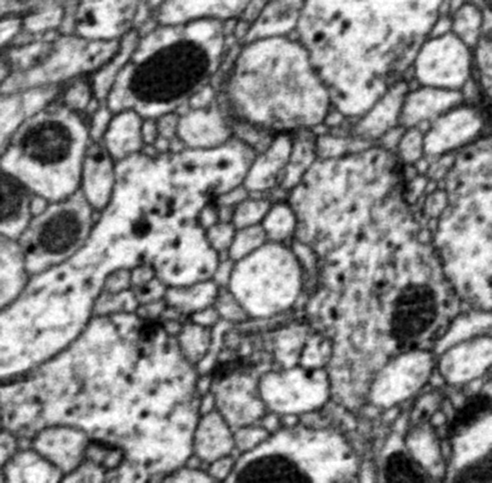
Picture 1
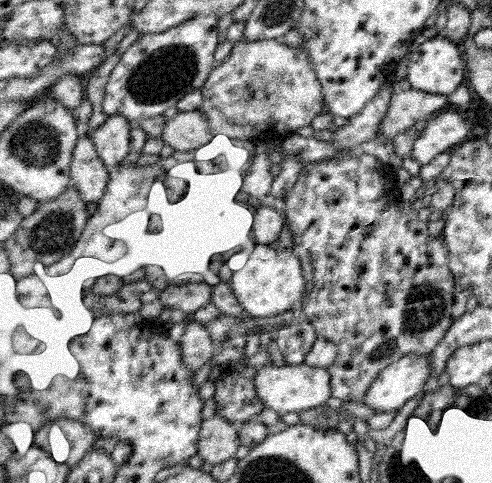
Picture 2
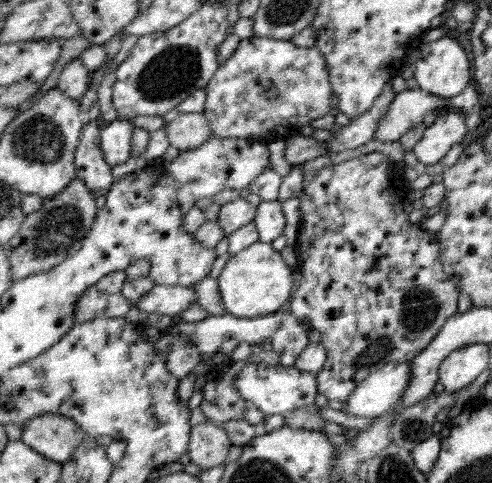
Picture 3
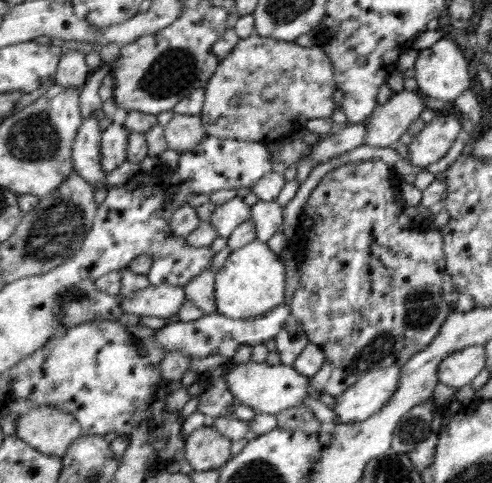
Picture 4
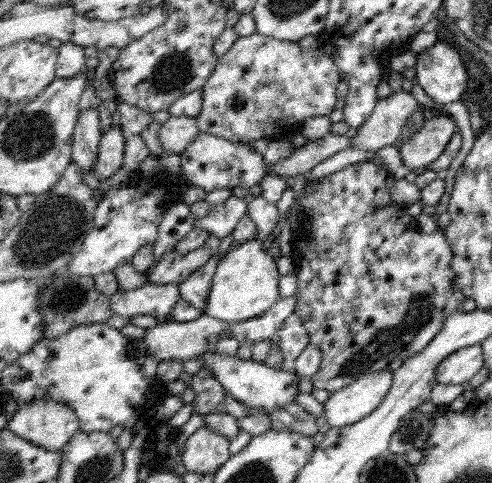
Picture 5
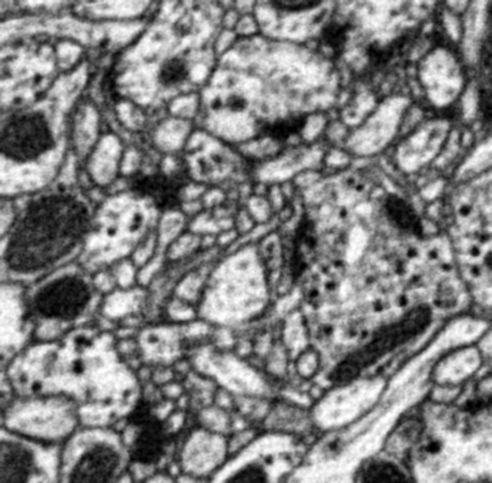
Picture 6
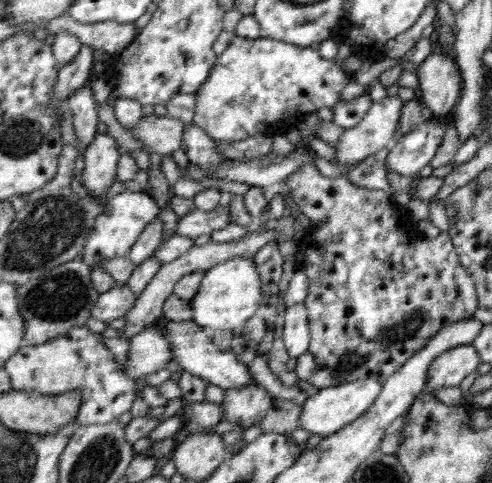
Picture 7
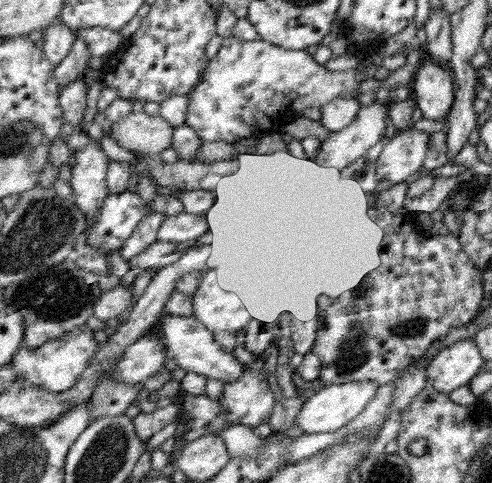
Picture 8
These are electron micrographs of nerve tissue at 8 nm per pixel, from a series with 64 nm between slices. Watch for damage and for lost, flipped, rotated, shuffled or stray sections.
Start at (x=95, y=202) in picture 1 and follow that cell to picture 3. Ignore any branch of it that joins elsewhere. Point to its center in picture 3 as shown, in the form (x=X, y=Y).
(x=90, y=166)

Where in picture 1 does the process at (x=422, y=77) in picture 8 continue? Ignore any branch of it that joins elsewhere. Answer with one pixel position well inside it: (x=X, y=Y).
(x=446, y=62)

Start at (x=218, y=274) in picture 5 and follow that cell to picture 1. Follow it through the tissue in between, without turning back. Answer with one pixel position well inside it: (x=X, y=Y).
(x=267, y=282)

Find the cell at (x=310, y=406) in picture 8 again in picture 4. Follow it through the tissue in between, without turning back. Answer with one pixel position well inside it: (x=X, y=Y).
(x=370, y=396)

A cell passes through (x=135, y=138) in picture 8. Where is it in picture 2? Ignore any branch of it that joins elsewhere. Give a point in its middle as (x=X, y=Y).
(x=187, y=131)

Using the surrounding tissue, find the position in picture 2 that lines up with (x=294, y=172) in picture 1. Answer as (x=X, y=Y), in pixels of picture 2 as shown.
(x=287, y=174)

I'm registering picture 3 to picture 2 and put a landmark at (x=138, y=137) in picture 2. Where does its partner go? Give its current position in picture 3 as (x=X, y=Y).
(x=145, y=135)

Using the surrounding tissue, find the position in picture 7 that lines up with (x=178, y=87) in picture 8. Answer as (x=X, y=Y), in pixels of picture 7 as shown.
(x=184, y=85)

